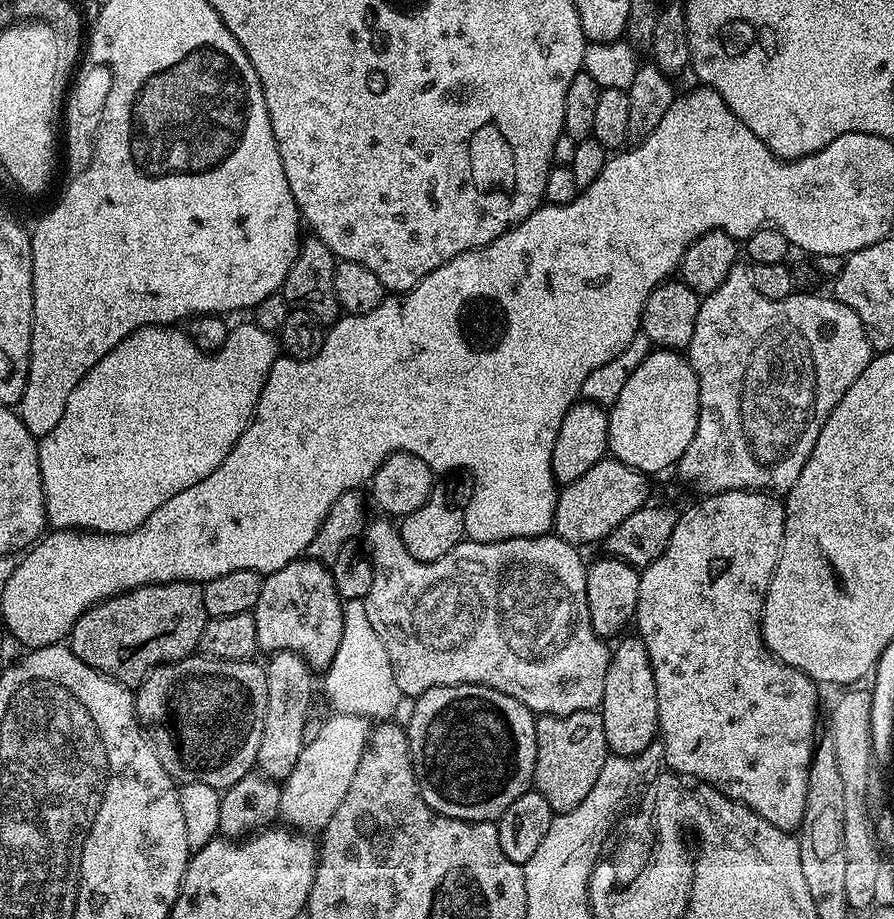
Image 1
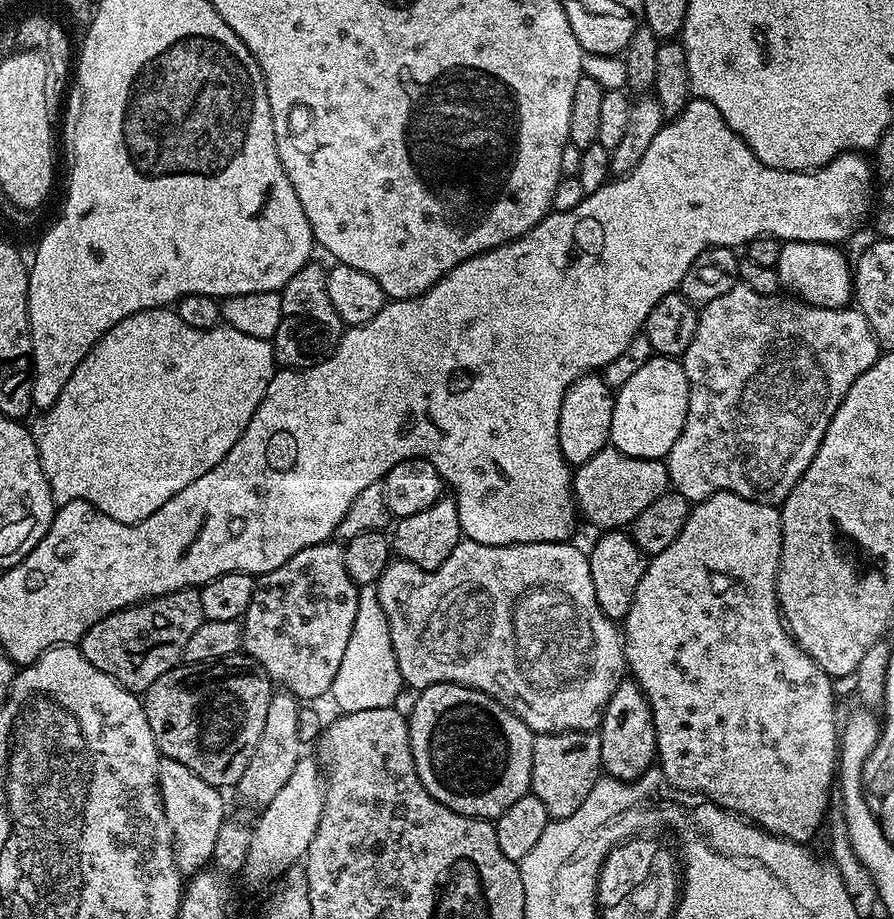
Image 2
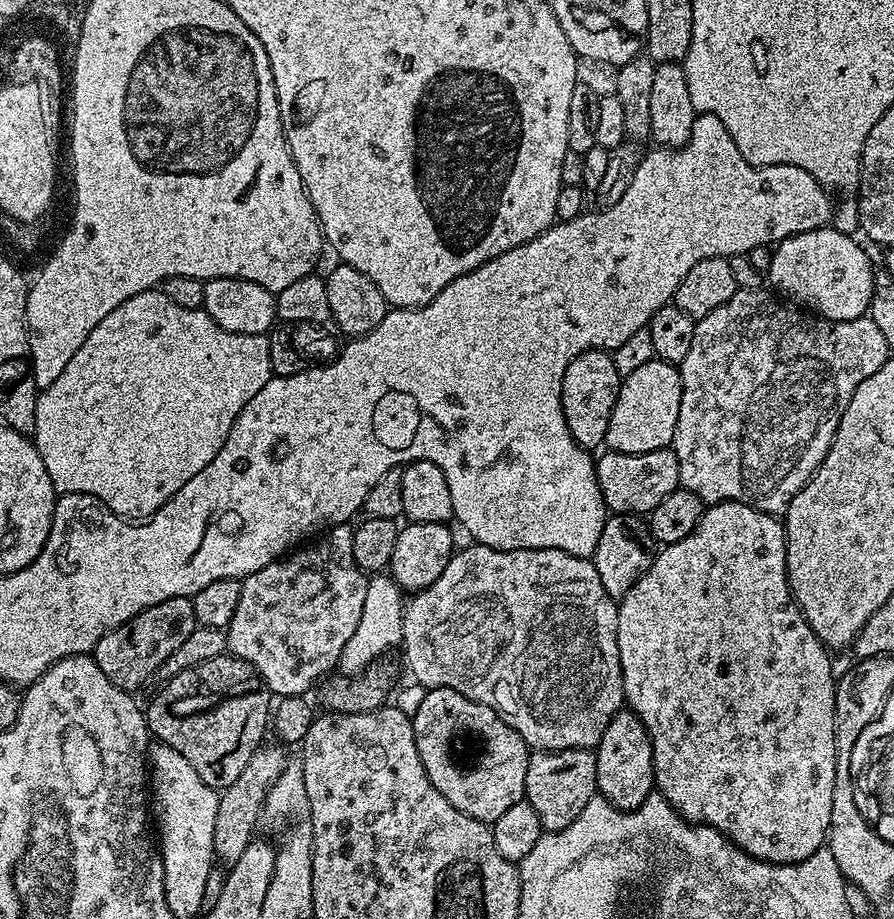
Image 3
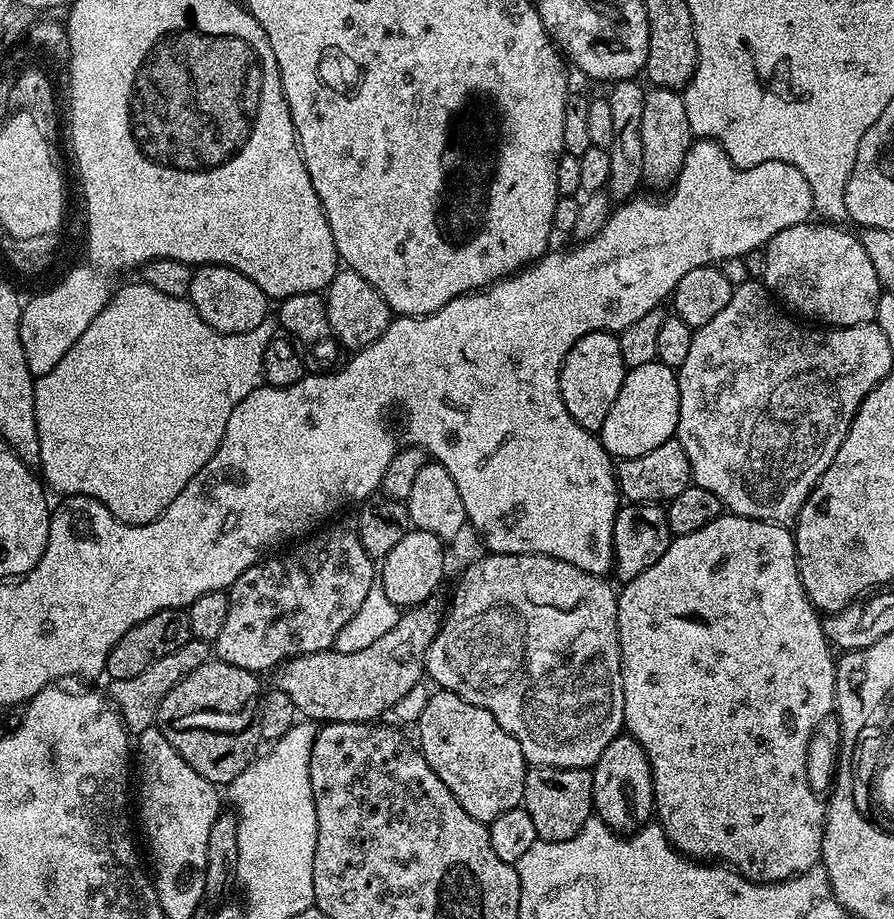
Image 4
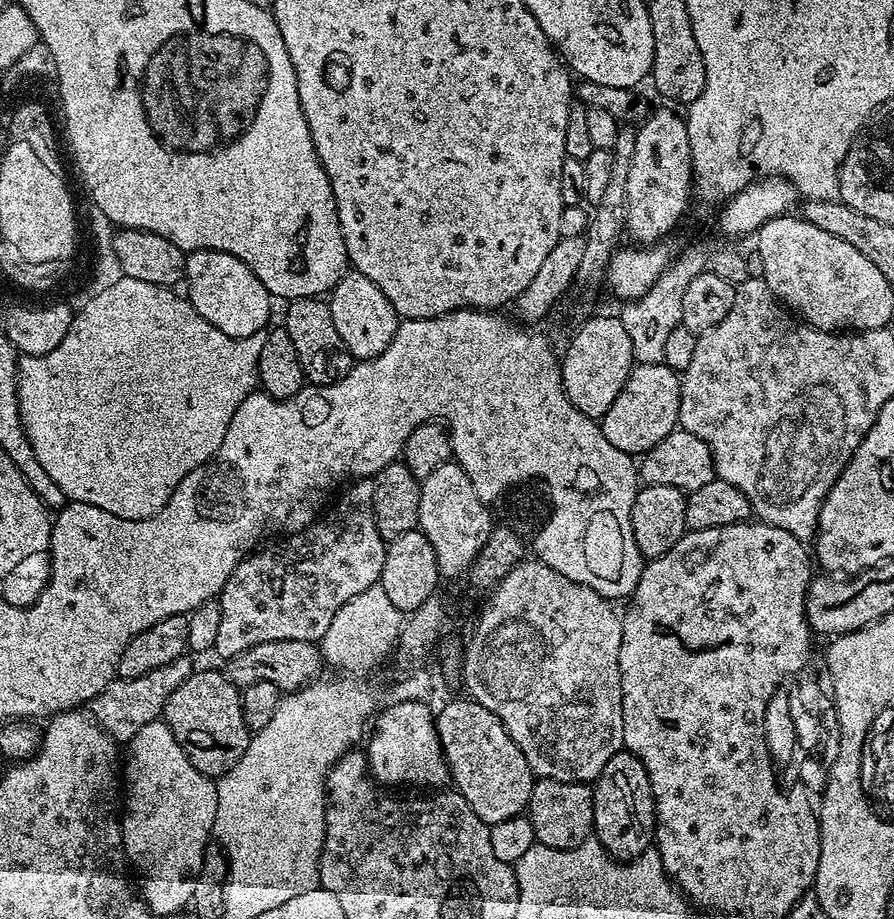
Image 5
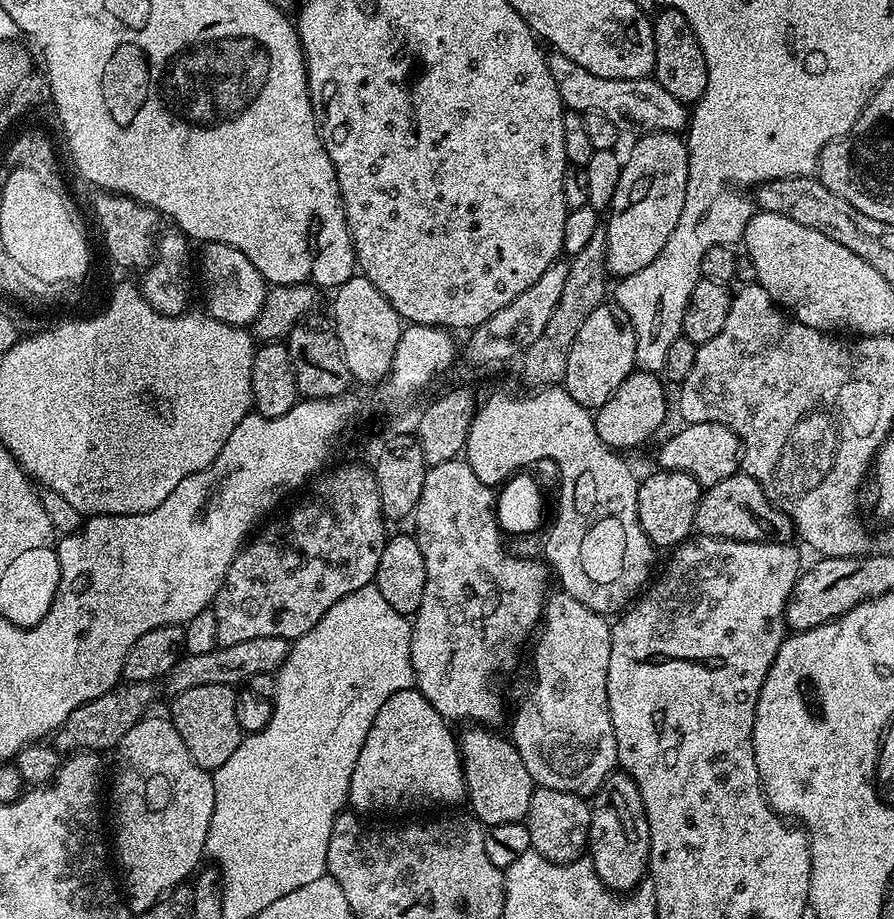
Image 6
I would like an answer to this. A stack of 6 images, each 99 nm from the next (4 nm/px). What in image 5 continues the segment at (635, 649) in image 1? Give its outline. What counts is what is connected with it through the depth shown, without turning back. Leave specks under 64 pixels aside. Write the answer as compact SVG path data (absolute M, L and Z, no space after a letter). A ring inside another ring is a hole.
M621 750L614 754L614 758L610 758L610 762L606 762L606 766L602 766L602 774L592 788L592 801L595 839L599 840L613 860L633 860L635 856L641 856L653 847L656 803L652 797L646 766L642 766L642 762L634 753Z

